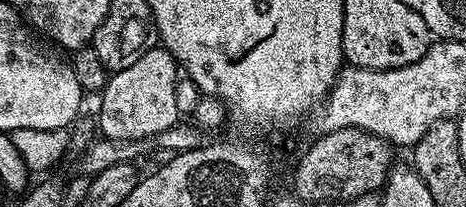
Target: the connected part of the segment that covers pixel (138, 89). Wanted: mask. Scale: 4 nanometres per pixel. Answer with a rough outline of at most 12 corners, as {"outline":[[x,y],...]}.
{"outline":[[163,46],[110,75],[106,140],[152,141],[179,122],[177,59]]}

